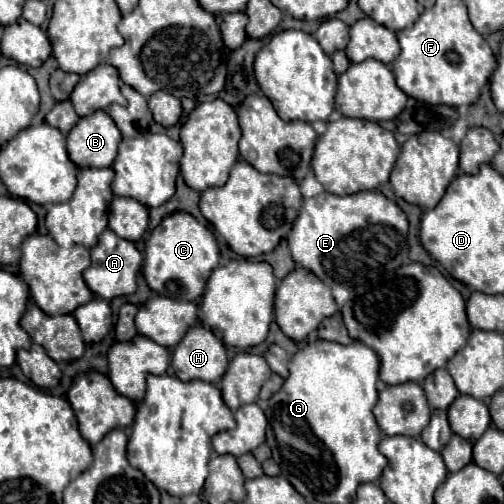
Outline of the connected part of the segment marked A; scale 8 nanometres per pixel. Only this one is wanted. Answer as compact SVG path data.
M104 230L98 246L92 248L92 264L84 272L84 280L88 282L88 288L100 298L112 300L116 296L130 296L136 290L136 276L140 266L142 254L136 250L134 242L116 236L112 230Z

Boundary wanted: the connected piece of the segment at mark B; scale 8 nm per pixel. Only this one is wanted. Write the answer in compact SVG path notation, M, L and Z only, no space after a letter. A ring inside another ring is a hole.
M98 110L78 120L66 136L66 150L78 168L108 168L114 162L118 144L122 140L114 120Z

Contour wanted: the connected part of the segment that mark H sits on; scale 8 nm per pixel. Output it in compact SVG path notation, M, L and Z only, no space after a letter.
M194 326L194 328L190 328L190 332L186 332L186 336L182 338L182 342L172 352L172 366L174 366L176 376L180 380L206 380L210 384L218 384L220 378L222 378L222 374L226 372L226 366L228 366L226 348L210 332L210 328L206 328L206 326Z

